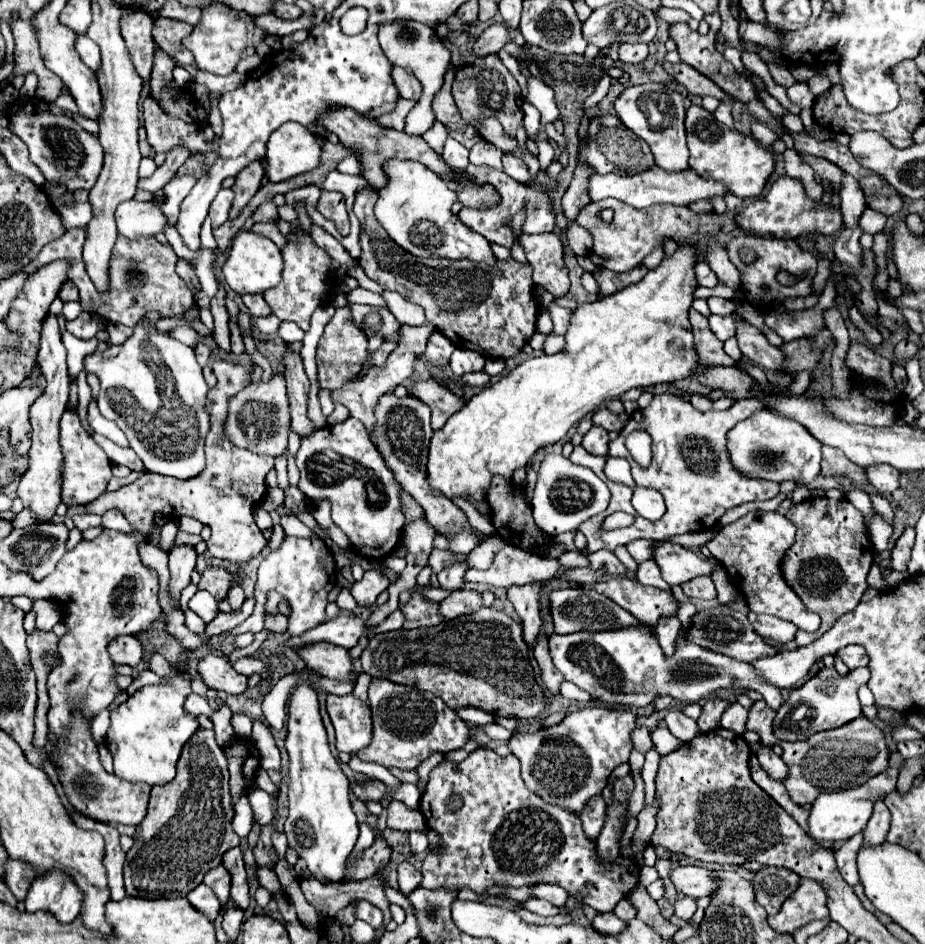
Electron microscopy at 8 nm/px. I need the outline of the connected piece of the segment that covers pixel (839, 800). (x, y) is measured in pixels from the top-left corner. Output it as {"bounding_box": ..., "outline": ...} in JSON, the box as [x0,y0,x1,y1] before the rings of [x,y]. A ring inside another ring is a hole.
{"bounding_box":[808,768,898,842],"outline":[[[888,768],[888,770],[880,772],[874,780],[868,780],[868,784],[864,784],[862,788],[850,788],[850,790],[840,790],[840,792],[822,792],[812,802],[812,810],[808,816],[808,834],[820,842],[822,840],[828,840],[828,842],[842,840],[844,842],[844,840],[852,838],[856,832],[864,830],[868,816],[872,814],[872,804],[896,788],[896,778],[898,778],[898,770]]]}

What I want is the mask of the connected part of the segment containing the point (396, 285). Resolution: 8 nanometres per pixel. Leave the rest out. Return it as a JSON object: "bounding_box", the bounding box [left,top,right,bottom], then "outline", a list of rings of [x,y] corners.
{"bounding_box":[354,184,538,358],"outline":[[[366,184],[356,192],[354,214],[360,220],[360,264],[368,278],[378,282],[384,290],[398,292],[406,300],[420,304],[428,312],[428,320],[456,344],[458,348],[476,350],[488,358],[512,358],[536,332],[538,302],[532,296],[532,268],[516,260],[500,262],[504,276],[488,272],[484,264],[468,264],[468,260],[448,258],[416,258],[402,250],[374,216],[376,188]]]}

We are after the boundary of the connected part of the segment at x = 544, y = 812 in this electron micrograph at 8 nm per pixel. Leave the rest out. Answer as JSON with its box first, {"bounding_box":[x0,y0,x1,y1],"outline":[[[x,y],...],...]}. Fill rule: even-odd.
{"bounding_box":[420,748,638,912],"outline":[[[478,748],[470,752],[470,756],[458,764],[440,762],[432,772],[426,784],[426,790],[420,798],[420,812],[430,830],[440,834],[438,852],[428,852],[422,866],[422,886],[428,890],[462,890],[470,888],[472,892],[486,894],[492,886],[530,886],[530,884],[560,884],[568,890],[568,894],[584,894],[588,906],[598,912],[610,912],[614,906],[636,886],[638,868],[622,868],[622,864],[632,866],[632,858],[618,858],[614,866],[598,866],[596,848],[584,836],[582,824],[578,816],[572,812],[546,804],[540,796],[530,792],[520,778],[520,762],[516,756],[498,756],[490,748]],[[458,796],[462,800],[462,808],[452,810],[448,800]]]}

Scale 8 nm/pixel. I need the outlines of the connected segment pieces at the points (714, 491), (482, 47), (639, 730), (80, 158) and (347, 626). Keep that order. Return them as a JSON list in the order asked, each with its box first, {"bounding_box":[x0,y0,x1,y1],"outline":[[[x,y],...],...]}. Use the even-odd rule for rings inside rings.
[{"bounding_box":[570,392,780,554],"outline":[[[666,392],[666,394],[658,394],[646,410],[638,410],[638,412],[634,412],[630,416],[630,420],[626,422],[620,436],[610,442],[608,456],[626,458],[630,462],[630,466],[632,466],[632,476],[634,476],[636,484],[646,486],[646,488],[654,488],[664,496],[666,514],[656,522],[650,522],[650,520],[642,518],[632,508],[632,502],[630,502],[632,500],[632,490],[628,486],[614,484],[604,476],[602,470],[604,470],[606,458],[592,456],[582,446],[576,446],[574,452],[570,454],[570,460],[574,464],[578,464],[578,466],[590,468],[598,478],[602,478],[606,482],[606,486],[612,492],[610,506],[604,512],[588,518],[578,528],[588,540],[586,552],[592,554],[592,552],[598,552],[602,548],[614,550],[616,546],[628,544],[628,542],[638,540],[638,538],[664,540],[664,538],[670,538],[670,536],[676,536],[676,534],[702,532],[706,528],[712,528],[728,508],[734,508],[734,506],[744,504],[744,502],[774,498],[780,492],[780,486],[772,484],[772,482],[766,482],[766,480],[748,480],[748,478],[740,476],[732,468],[732,464],[728,464],[728,452],[724,448],[726,432],[730,428],[734,428],[738,422],[742,422],[744,418],[748,418],[758,408],[762,408],[762,404],[758,400],[736,400],[734,406],[724,410],[724,412],[718,412],[718,410],[700,412],[690,402],[684,402],[676,394]],[[628,430],[644,430],[644,432],[648,432],[652,436],[652,464],[648,468],[642,468],[628,454],[628,448],[624,446]],[[616,510],[624,510],[624,512],[632,514],[636,518],[634,526],[620,528],[620,530],[614,530],[614,532],[602,532],[600,530],[602,520],[608,514],[616,512]]]},{"bounding_box":[474,22,510,56],"outline":[[[494,22],[478,36],[474,50],[478,56],[494,54],[494,52],[500,52],[508,42],[510,42],[510,28],[502,22]]]},{"bounding_box":[632,726,652,754],"outline":[[[636,726],[632,730],[632,746],[636,752],[648,754],[648,750],[652,748],[652,740],[650,740],[650,732],[646,726]]]},{"bounding_box":[8,98,104,192],"outline":[[[40,98],[24,100],[8,120],[8,130],[20,136],[30,152],[30,160],[40,168],[48,182],[64,186],[70,192],[78,188],[90,190],[96,184],[104,160],[104,150],[98,136],[84,130],[74,118],[68,118],[64,110],[58,108],[54,102],[46,102]]]},{"bounding_box":[290,614,364,648],"outline":[[[340,614],[334,620],[328,620],[308,632],[304,632],[302,636],[290,638],[292,646],[308,646],[308,644],[316,644],[316,642],[330,642],[334,646],[342,646],[342,648],[354,648],[356,642],[364,636],[364,622],[358,616],[346,616]]]}]

